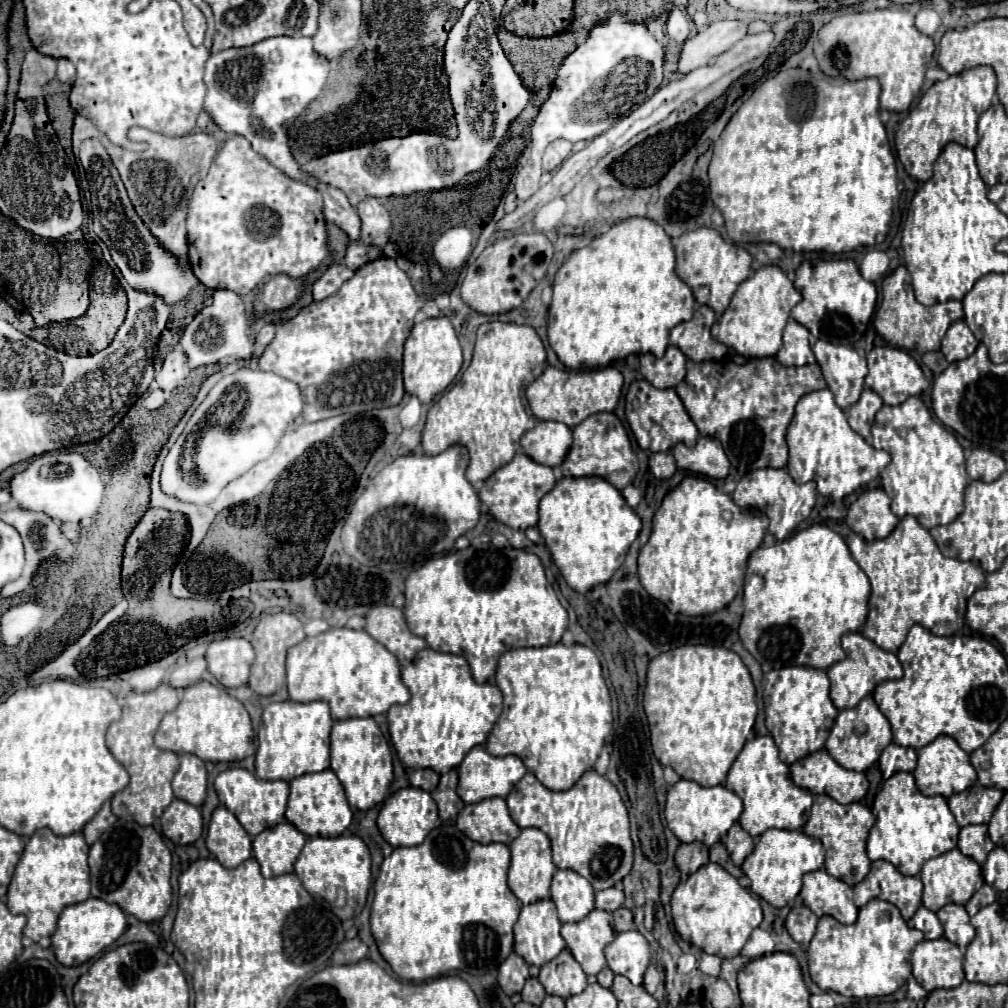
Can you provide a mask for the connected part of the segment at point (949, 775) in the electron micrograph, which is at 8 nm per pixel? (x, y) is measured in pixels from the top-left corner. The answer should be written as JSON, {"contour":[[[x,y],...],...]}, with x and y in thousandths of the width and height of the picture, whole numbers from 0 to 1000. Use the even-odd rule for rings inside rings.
{"contour":[[[931,730],[927,736],[911,744],[911,760],[907,764],[907,772],[909,772],[909,780],[917,790],[942,792],[944,788],[956,786],[958,782],[968,778],[968,764],[964,762],[960,748],[950,740],[946,732]]]}

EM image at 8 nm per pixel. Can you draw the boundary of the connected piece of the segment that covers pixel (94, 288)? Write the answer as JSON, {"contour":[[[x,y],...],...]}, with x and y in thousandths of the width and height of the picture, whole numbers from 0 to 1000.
{"contour":[[[97,254],[93,272],[91,272],[91,282],[89,282],[89,306],[81,315],[67,317],[62,321],[54,321],[50,329],[50,339],[56,347],[71,351],[71,353],[89,353],[99,347],[103,347],[115,333],[115,327],[123,319],[125,308],[127,308],[127,296],[119,280],[115,278],[111,266]]]}

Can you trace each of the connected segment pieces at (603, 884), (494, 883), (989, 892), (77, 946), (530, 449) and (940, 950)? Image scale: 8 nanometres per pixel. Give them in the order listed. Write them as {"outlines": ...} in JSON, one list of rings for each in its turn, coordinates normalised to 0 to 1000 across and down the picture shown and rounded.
{"outlines":[[[[583,764],[569,782],[560,784],[560,786],[548,786],[542,780],[538,780],[530,768],[522,768],[508,784],[508,788],[502,792],[504,796],[504,806],[508,813],[516,821],[534,821],[538,823],[546,835],[548,835],[548,853],[554,861],[569,863],[575,869],[579,869],[587,881],[601,883],[607,881],[611,875],[615,875],[627,861],[627,833],[625,833],[625,817],[623,817],[623,806],[621,800],[613,788],[613,784],[603,776],[599,770],[591,768],[589,764]]],[[[440,815],[438,819],[431,821],[425,827],[425,831],[415,839],[391,841],[391,845],[377,859],[377,867],[375,867],[373,875],[371,875],[371,895],[369,895],[369,901],[367,901],[367,921],[369,921],[369,929],[373,933],[373,938],[375,938],[377,946],[379,946],[379,950],[389,958],[389,962],[397,970],[413,972],[413,974],[433,970],[433,968],[438,968],[438,966],[448,964],[448,962],[458,962],[458,964],[464,964],[464,966],[492,966],[494,958],[508,944],[508,937],[510,937],[508,919],[512,917],[514,907],[516,907],[516,893],[508,887],[508,883],[502,877],[504,859],[506,859],[506,843],[504,843],[502,837],[494,837],[494,835],[474,837],[474,835],[462,831],[448,815]]],[[[976,877],[964,891],[962,895],[958,897],[958,905],[962,909],[966,909],[974,899],[980,899],[988,894],[988,884],[985,881],[982,881],[979,877]]],[[[87,891],[85,895],[63,901],[58,911],[56,925],[52,927],[52,942],[56,952],[63,958],[79,958],[113,937],[125,923],[125,909],[115,897],[107,897],[99,891]]],[[[534,419],[516,435],[520,450],[540,462],[556,462],[567,442],[567,427],[556,419]]],[[[938,931],[915,933],[903,950],[909,974],[921,984],[946,980],[956,972],[956,946]]]]}

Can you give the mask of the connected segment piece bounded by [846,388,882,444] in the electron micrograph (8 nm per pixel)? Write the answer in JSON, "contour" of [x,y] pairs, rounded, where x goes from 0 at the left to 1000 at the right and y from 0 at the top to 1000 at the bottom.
{"contour":[[[857,387],[853,397],[849,401],[845,401],[839,411],[841,411],[841,421],[845,423],[847,429],[851,429],[861,440],[865,438],[865,433],[863,433],[863,425],[865,425],[865,419],[867,419],[867,413],[869,409],[875,405],[875,397],[869,389],[865,387]]]}

